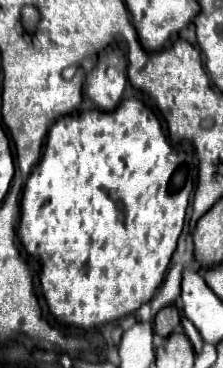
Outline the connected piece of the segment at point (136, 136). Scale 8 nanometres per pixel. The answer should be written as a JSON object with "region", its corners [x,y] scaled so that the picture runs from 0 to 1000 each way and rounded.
{"region":[[[619,269],[547,274],[502,307],[350,302],[350,307],[323,307],[314,318],[269,318],[233,340],[233,351],[215,361],[197,416],[188,416],[188,432],[161,448],[152,476],[135,476],[135,486],[108,503],[99,541],[90,541],[90,601],[81,601],[72,633],[81,633],[81,649],[90,649],[99,671],[117,677],[117,688],[135,698],[152,698],[179,720],[179,736],[170,736],[179,791],[197,802],[215,845],[242,856],[242,867],[260,878],[287,878],[287,883],[314,883],[314,889],[359,889],[359,894],[422,894],[422,889],[529,872],[529,867],[601,851],[637,823],[664,823],[691,807],[709,774],[735,758],[735,742],[744,742],[762,698],[789,677],[798,644],[816,633],[834,563],[843,563],[852,519],[870,508],[870,486],[879,486],[870,421],[861,416],[816,416],[798,399],[762,394],[762,383],[735,367],[726,340],[700,323],[691,302]]]}

